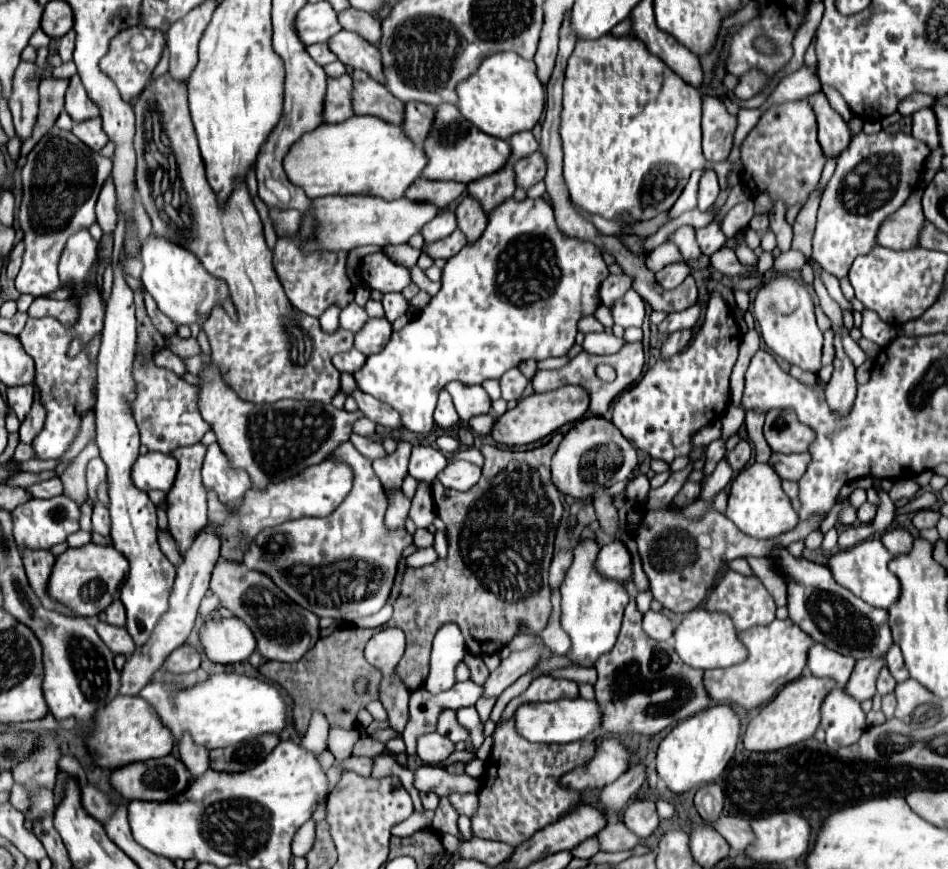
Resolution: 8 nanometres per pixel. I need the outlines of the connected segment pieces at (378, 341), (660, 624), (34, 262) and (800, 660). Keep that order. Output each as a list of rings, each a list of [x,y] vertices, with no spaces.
[[[369,318],[363,332],[355,334],[355,348],[365,356],[377,354],[385,348],[387,340],[391,338],[391,324],[387,318]]]
[[[649,610],[645,614],[645,618],[643,618],[643,630],[653,640],[671,640],[673,630],[675,630],[675,624],[665,614]]]
[[[57,126],[29,152],[21,170],[23,202],[19,208],[19,224],[23,228],[25,254],[21,272],[15,278],[19,292],[49,296],[59,290],[57,264],[61,250],[73,232],[95,222],[95,202],[111,168],[111,158],[103,158],[79,142],[73,132]]]
[[[791,618],[773,620],[767,626],[755,626],[755,628],[743,630],[739,634],[739,640],[749,650],[747,660],[731,668],[705,670],[705,688],[711,694],[713,702],[739,704],[747,710],[767,704],[779,688],[797,680],[803,668],[807,666],[807,650],[813,644],[811,636],[807,636]]]

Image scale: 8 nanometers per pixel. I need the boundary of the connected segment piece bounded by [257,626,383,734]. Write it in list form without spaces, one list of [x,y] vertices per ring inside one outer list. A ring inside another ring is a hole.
[[[337,628],[333,634],[319,638],[315,648],[303,656],[303,660],[297,662],[297,672],[295,664],[281,664],[281,662],[265,662],[257,670],[261,676],[277,682],[281,688],[289,692],[293,698],[293,724],[299,734],[307,732],[311,712],[323,712],[325,718],[329,720],[329,726],[341,726],[347,730],[353,730],[357,724],[357,712],[365,708],[371,700],[379,698],[379,680],[381,672],[373,666],[369,666],[363,658],[363,648],[367,640],[377,632],[379,628],[365,630],[365,628]],[[357,676],[369,678],[369,694],[357,696],[353,690],[353,682]]]

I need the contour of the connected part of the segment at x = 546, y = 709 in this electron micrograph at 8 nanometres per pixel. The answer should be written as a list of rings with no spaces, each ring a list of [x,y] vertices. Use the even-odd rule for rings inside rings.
[[[583,698],[575,700],[555,700],[555,702],[525,702],[515,710],[515,730],[519,736],[531,742],[541,742],[541,744],[565,744],[565,742],[575,742],[583,740],[587,734],[595,734],[599,730],[599,706],[597,702],[589,702]]]

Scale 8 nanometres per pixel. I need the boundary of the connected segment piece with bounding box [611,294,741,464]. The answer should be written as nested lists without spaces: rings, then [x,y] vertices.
[[[713,294],[695,340],[671,360],[657,360],[633,388],[619,394],[611,408],[611,422],[635,448],[647,452],[651,458],[669,464],[677,456],[689,456],[693,434],[719,420],[729,406],[729,376],[739,344],[741,330],[729,306],[719,294]]]

